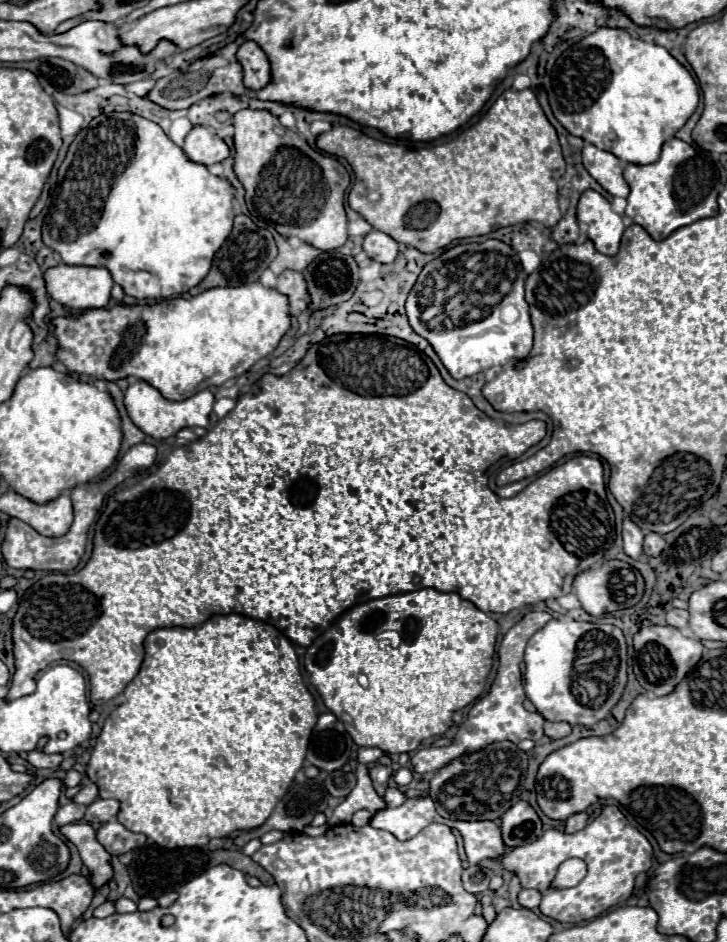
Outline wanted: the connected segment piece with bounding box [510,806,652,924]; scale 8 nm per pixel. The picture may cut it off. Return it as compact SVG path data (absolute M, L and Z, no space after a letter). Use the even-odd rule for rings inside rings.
M606 806L596 820L592 820L584 830L574 834L562 834L554 828L546 830L538 840L528 846L514 848L510 852L510 870L520 876L522 888L536 888L542 892L540 912L552 920L566 924L580 924L592 920L606 910L624 904L634 890L634 880L640 872L652 866L652 846L644 834L640 834L618 806ZM568 858L582 858L588 866L586 878L566 890L552 890L550 882L558 866Z

